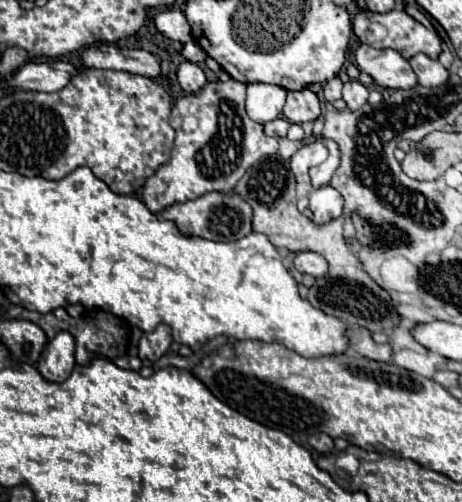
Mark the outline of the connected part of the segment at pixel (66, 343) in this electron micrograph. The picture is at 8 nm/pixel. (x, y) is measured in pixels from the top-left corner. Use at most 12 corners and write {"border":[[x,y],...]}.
{"border":[[61,331],[37,371],[63,383],[75,367],[75,339]]}

